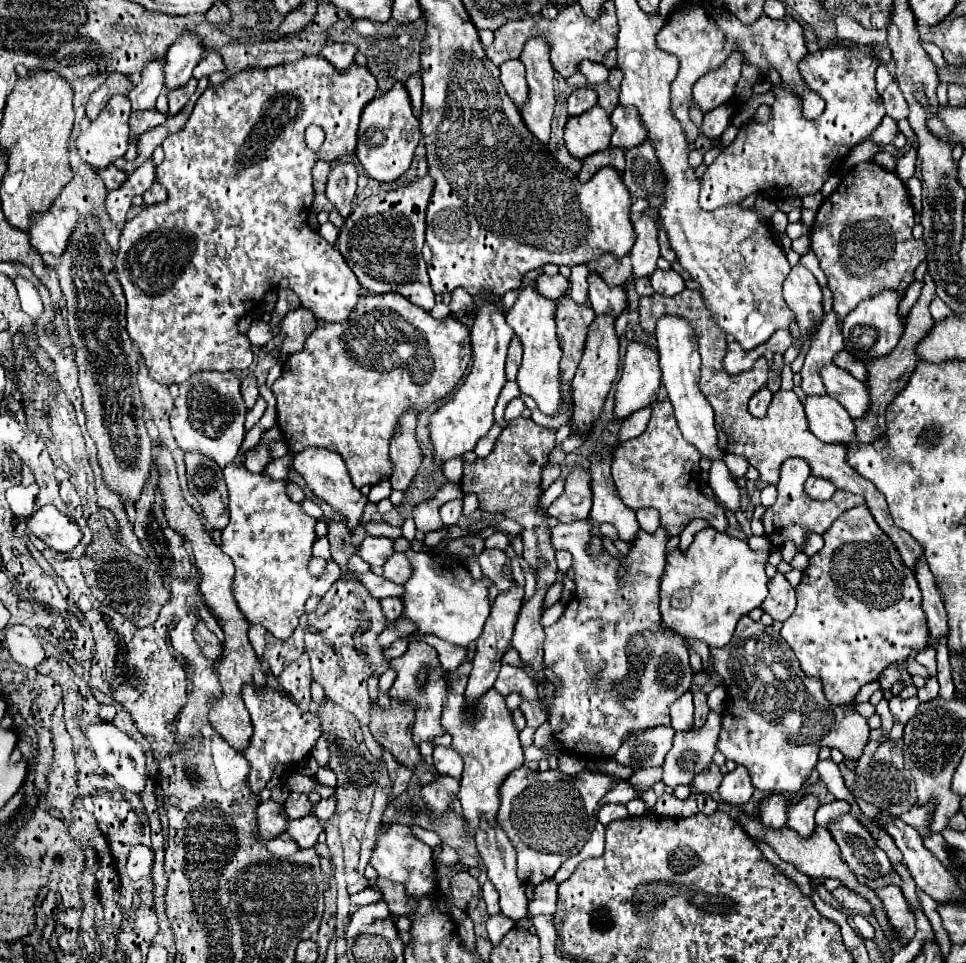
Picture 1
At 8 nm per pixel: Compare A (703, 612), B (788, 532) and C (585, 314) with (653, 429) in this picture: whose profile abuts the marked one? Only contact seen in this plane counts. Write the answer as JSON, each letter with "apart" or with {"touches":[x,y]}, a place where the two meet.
{"A":{"touches":[717,529]},"B":"apart","C":"apart"}

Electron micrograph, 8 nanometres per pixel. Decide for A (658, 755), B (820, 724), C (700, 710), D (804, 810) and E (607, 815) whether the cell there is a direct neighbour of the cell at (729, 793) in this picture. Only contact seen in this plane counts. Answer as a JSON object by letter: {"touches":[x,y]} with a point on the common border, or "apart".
{"A":"apart","B":{"touches":[748,774]},"C":"apart","D":"apart","E":"apart"}

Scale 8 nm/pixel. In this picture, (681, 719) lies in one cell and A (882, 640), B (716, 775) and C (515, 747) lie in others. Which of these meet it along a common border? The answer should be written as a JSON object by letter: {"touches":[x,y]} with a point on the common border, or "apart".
{"A":"apart","B":"apart","C":"apart"}

